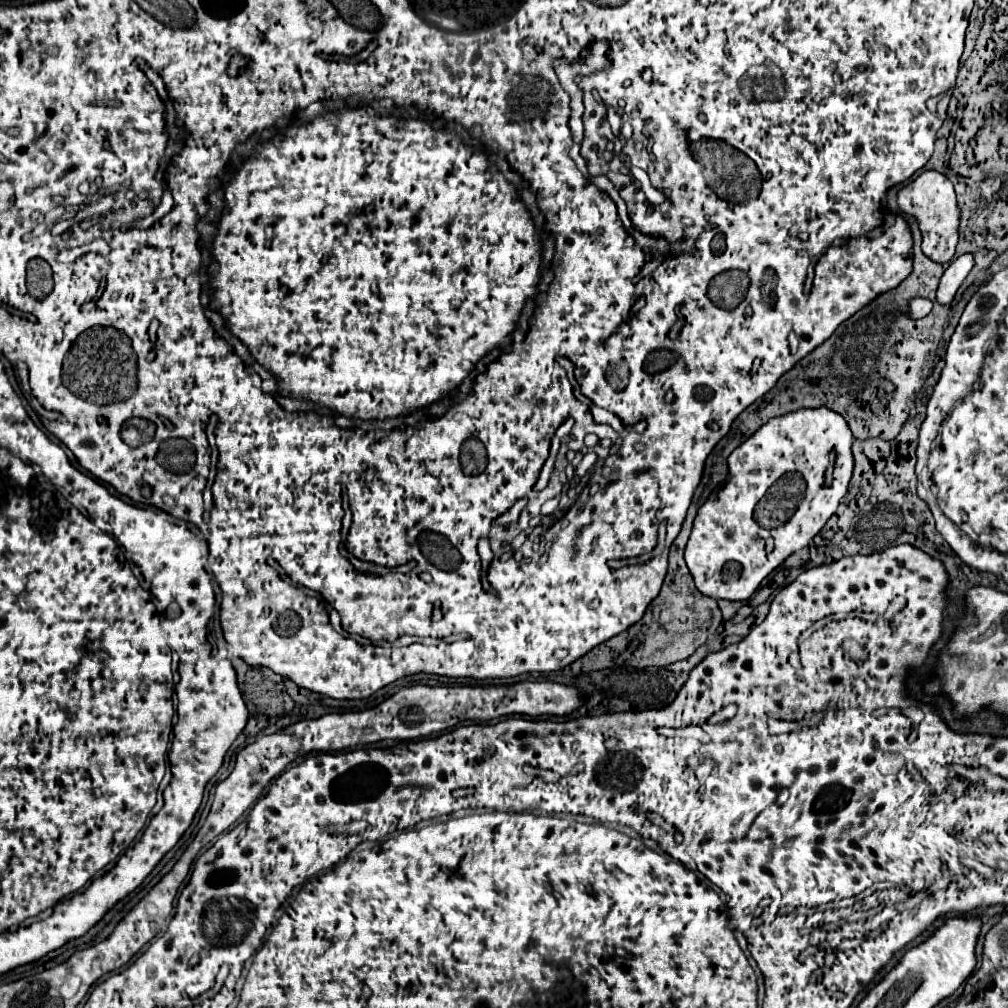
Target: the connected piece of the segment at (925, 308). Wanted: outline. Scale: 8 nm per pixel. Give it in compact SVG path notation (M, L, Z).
M911 298L911 300L909 300L907 316L909 316L911 320L919 320L919 318L927 316L927 314L931 312L931 308L933 308L931 300L927 300L927 298Z

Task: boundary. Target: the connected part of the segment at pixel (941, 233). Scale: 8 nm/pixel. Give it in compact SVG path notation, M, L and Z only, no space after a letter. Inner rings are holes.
M925 170L913 182L909 182L903 190L899 190L897 204L905 214L917 218L923 238L927 242L927 250L923 250L923 254L937 264L951 262L955 256L957 242L959 242L961 212L957 210L955 190L953 190L953 184L949 182L949 178L945 178L943 174L939 174L935 170Z

